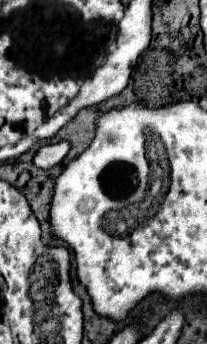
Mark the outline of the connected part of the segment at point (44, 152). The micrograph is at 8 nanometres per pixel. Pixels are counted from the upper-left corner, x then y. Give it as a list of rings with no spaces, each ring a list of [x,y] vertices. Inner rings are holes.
[[[66,140],[56,142],[56,144],[44,144],[34,154],[32,164],[38,166],[38,168],[44,168],[44,170],[52,168],[52,166],[56,166],[56,164],[60,164],[64,160],[64,156],[68,154],[68,148],[70,148],[70,144]]]

